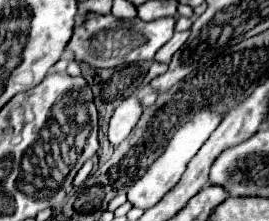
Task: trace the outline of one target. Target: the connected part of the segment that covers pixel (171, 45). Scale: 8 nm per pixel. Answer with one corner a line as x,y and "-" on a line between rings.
175,32
175,36
173,36
165,46
161,46
161,48
157,50
155,60
161,62
161,64
169,64
171,58
173,58
173,54
175,54
175,52
183,46
183,42
187,40
187,36
189,36
189,32

